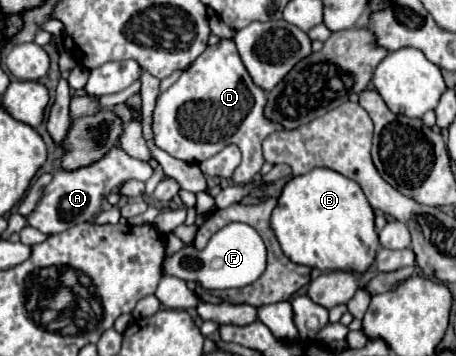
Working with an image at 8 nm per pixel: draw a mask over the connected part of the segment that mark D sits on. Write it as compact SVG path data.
M222 39L210 45L188 69L182 71L180 79L164 91L154 109L154 141L160 149L176 159L188 163L200 163L228 143L236 143L242 151L242 163L238 165L238 185L250 183L262 169L262 141L278 131L270 129L264 119L266 93L256 87L242 65L238 49L232 39Z

